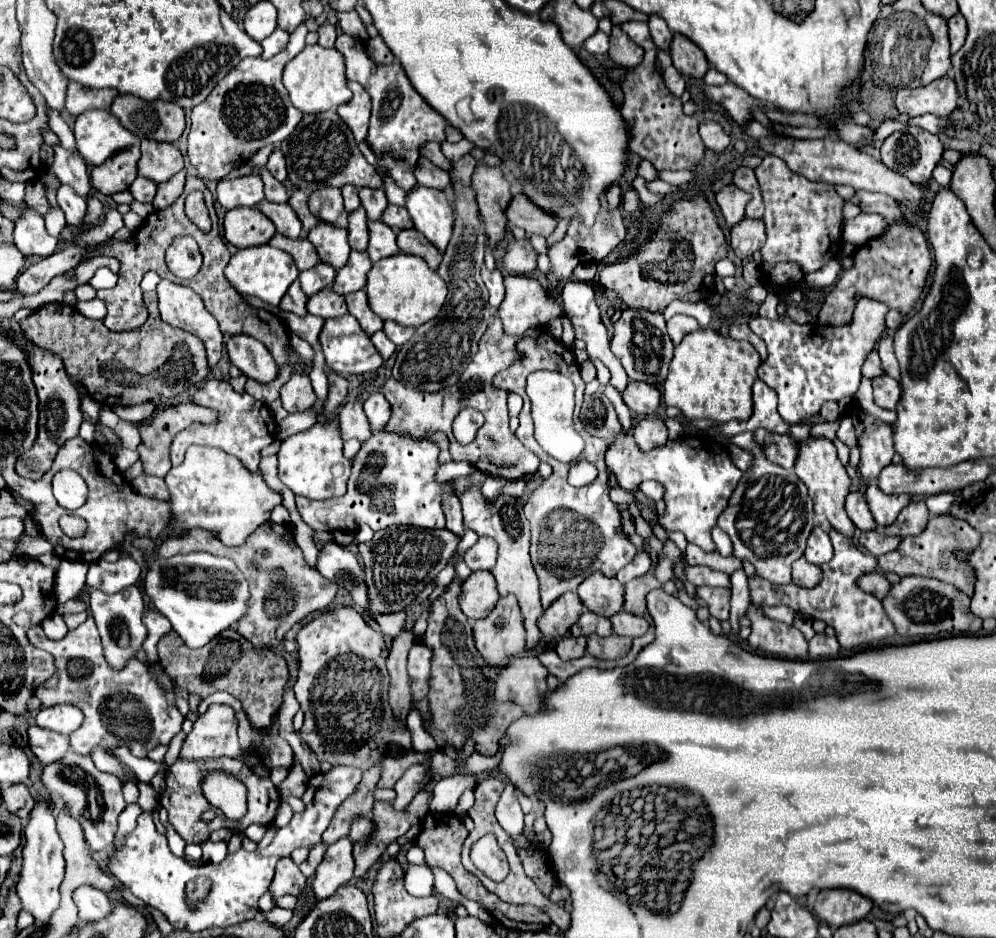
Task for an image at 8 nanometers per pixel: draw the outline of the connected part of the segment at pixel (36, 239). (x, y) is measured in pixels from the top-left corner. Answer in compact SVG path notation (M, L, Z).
M28 208L24 216L16 222L14 244L24 256L50 256L56 250L56 238L44 228L44 218L36 210Z

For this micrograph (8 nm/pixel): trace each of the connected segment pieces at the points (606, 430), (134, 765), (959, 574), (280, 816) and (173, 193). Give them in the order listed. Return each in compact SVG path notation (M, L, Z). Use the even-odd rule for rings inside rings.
M600 392L592 396L584 396L580 420L586 432L602 440L608 440L608 442L612 442L622 432L622 424L618 420L618 414L612 402Z
M118 746L112 750L112 754L128 768L132 770L140 782L144 784L150 784L150 780L156 776L156 772L160 768L166 768L166 764L158 764L158 762L152 762L148 758L136 758L128 746Z
M942 514L942 516L932 516L926 524L926 528L918 534L918 536L906 536L902 538L900 546L894 552L888 552L884 556L878 558L878 566L882 570L890 570L896 572L898 576L930 576L930 578L940 578L944 582L954 584L958 590L966 592L968 596L972 596L974 592L974 572L968 564L958 562L952 552L954 548L966 550L966 548L974 548L980 542L980 534L964 520L952 516L952 514ZM952 526L954 526L954 540L952 540Z
M280 802L280 808L278 808L278 812L276 812L276 820L274 820L274 824L278 824L278 826L286 826L290 824L292 820L292 808L286 804L286 802Z
M180 170L174 178L170 178L168 182L158 184L158 194L154 198L154 208L156 210L164 210L170 204L174 204L174 200L178 200L178 196L182 194L184 188L184 180L186 180L186 170Z

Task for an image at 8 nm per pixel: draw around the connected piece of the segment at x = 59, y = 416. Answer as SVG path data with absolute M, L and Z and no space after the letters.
M16 338L16 342L28 352L28 360L30 360L30 366L32 366L32 380L36 384L38 398L40 398L38 438L36 438L32 450L24 452L24 456L20 456L16 460L16 470L18 470L18 476L22 476L22 478L40 480L50 470L50 464L54 462L54 456L58 454L58 448L62 448L62 444L66 440L70 440L70 438L74 438L78 434L78 428L80 428L80 424L84 420L82 410L80 410L80 392L68 380L58 356L52 356L52 354L48 354L44 350L36 348L36 346L30 346L22 338L20 340Z

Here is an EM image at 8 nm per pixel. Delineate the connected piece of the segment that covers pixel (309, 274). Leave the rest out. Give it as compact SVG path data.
M318 262L314 268L300 272L300 284L304 294L312 296L324 288L330 288L334 282L334 276L336 276L336 270L326 262Z

